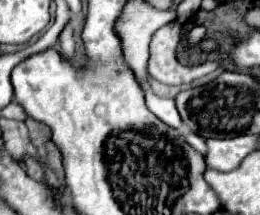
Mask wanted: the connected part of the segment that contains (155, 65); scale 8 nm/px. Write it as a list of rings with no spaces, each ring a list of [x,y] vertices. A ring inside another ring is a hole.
[[[180,22],[166,24],[158,28],[158,32],[152,36],[150,42],[150,60],[148,60],[148,72],[152,78],[156,78],[162,84],[184,84],[192,82],[204,74],[210,74],[218,68],[216,62],[204,62],[198,66],[182,66],[176,60],[176,46],[180,42]]]

